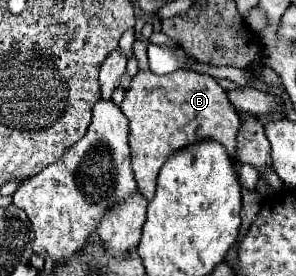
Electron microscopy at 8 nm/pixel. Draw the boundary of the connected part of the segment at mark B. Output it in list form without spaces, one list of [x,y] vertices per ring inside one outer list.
[[[181,68],[165,76],[153,74],[151,70],[139,70],[131,78],[131,86],[125,90],[121,110],[129,120],[129,146],[135,182],[147,200],[155,194],[155,180],[163,162],[183,146],[203,138],[213,138],[227,148],[229,156],[235,156],[239,114],[231,106],[227,92],[209,74],[189,68]]]

